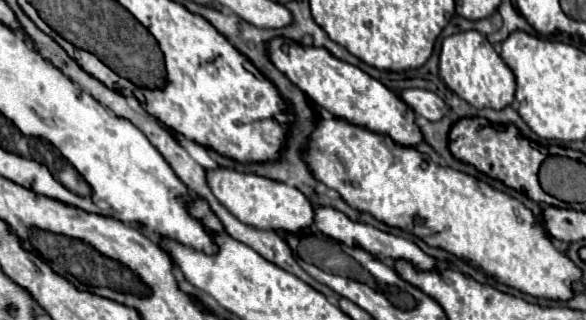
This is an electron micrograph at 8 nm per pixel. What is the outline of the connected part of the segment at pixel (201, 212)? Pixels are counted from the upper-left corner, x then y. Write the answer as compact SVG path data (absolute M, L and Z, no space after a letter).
M194 198L194 204L190 206L190 214L194 214L198 220L202 220L210 230L214 230L214 232L224 232L222 222L214 216L214 212L210 210L210 206L208 206L206 200Z

